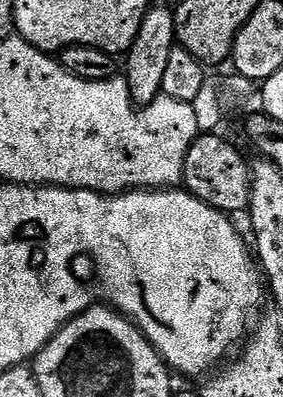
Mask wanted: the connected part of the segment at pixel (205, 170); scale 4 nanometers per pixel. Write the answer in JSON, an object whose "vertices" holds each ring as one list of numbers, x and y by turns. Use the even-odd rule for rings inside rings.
{"vertices":[[201,135,190,147,184,164,183,188,202,203,214,207,219,213,243,214,252,194,252,171,249,158,244,158,228,141,219,135]]}

